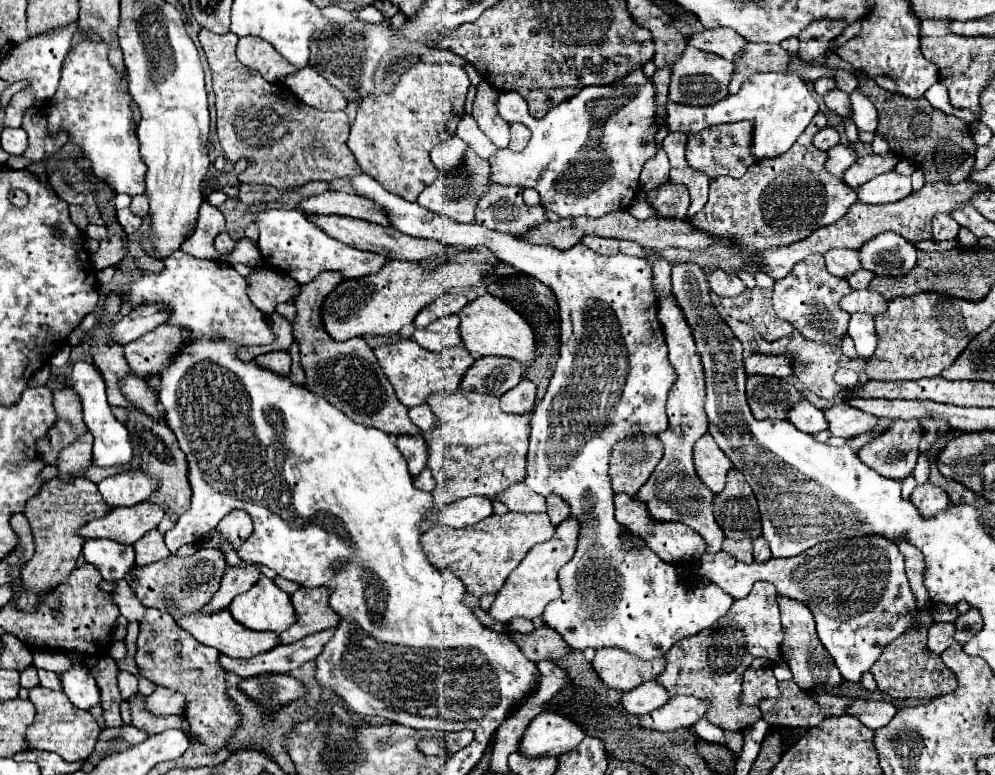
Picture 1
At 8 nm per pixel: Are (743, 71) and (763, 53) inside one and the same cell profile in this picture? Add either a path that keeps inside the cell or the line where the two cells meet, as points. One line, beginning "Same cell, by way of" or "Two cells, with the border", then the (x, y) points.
Same cell, by way of (748, 56)

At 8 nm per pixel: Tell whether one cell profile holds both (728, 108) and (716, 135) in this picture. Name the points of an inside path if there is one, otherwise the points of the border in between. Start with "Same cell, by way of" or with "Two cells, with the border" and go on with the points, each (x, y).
Two cells, with the border (688, 135), (698, 134), (716, 123), (751, 121), (754, 130), (751, 153), (756, 161)

